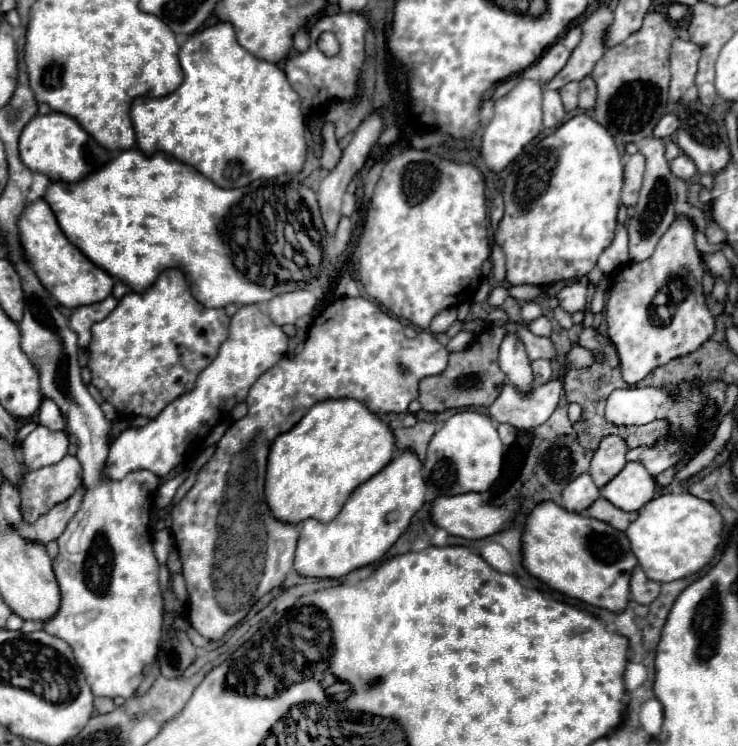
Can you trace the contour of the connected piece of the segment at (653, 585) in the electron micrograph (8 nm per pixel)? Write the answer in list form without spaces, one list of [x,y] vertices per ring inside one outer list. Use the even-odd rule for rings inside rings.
[[[640,566],[634,568],[632,578],[630,578],[630,596],[634,602],[638,604],[650,604],[656,600],[656,596],[660,594],[660,582],[648,580],[642,572]]]

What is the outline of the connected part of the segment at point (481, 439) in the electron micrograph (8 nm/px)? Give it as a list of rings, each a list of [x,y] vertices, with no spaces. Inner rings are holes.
[[[464,410],[454,414],[432,436],[424,460],[424,482],[436,496],[454,496],[466,492],[486,492],[502,468],[504,444],[490,416]]]

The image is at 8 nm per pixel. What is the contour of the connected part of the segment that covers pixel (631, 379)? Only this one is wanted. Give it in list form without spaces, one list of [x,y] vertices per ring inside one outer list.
[[[678,216],[648,260],[630,262],[610,282],[606,302],[608,332],[610,340],[618,344],[622,378],[630,386],[672,358],[694,352],[716,332],[716,322],[702,290],[704,266],[694,244],[694,232],[696,222],[688,216]]]

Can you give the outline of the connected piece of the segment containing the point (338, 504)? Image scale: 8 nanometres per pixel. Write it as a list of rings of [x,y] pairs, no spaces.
[[[330,398],[318,402],[270,448],[266,470],[268,506],[282,522],[298,524],[308,518],[330,522],[362,482],[390,464],[394,450],[396,436],[392,428],[360,400]]]

